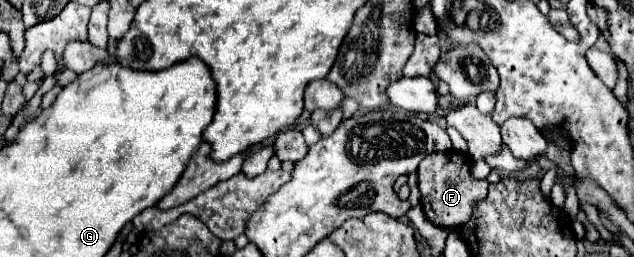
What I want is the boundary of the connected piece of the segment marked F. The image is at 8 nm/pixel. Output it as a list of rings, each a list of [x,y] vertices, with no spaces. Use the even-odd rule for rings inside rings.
[[[432,153],[426,155],[418,167],[418,187],[422,193],[422,209],[426,217],[438,227],[458,227],[470,221],[472,203],[478,203],[486,197],[488,181],[474,181],[470,177],[470,157],[462,153]]]

